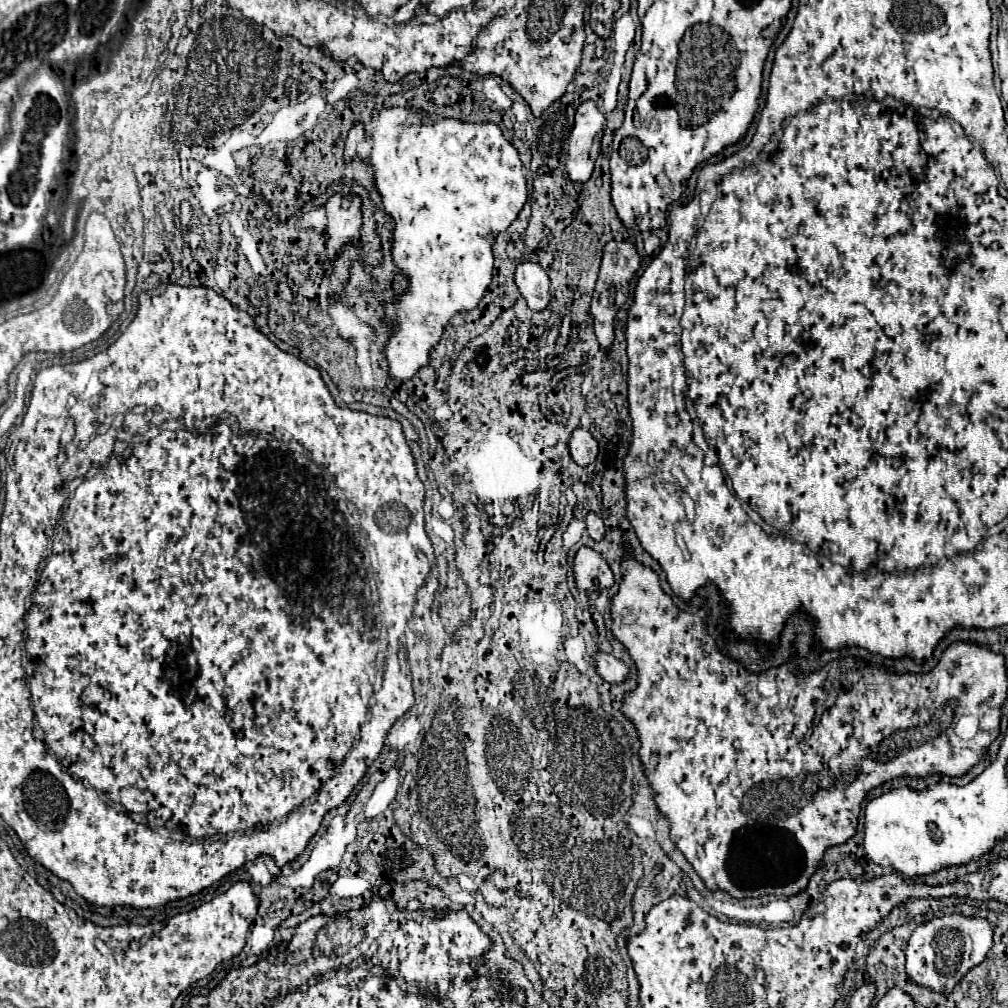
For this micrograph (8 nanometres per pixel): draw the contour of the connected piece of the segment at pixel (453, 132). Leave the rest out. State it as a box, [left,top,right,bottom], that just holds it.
[344,107,526,381]

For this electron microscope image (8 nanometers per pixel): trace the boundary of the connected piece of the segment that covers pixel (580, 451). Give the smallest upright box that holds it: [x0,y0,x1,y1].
[570,429,598,467]

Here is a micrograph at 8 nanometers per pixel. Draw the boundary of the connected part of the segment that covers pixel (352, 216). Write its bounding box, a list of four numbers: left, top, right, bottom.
[326,195,362,261]

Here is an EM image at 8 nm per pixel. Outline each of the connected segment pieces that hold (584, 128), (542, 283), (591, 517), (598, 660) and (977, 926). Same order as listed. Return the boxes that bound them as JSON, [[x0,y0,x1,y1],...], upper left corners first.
[[566,101,604,183],[516,261,550,311],[586,513,606,541],[594,651,630,683],[906,913,992,993]]

